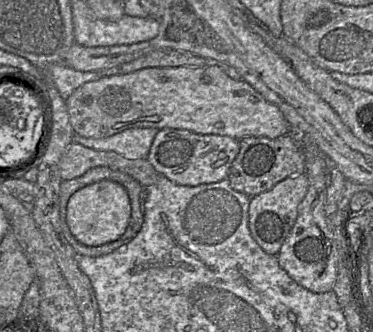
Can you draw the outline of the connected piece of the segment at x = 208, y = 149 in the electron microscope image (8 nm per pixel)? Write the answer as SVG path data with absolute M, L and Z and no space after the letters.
M164 128L155 135L146 159L158 175L178 185L197 186L226 179L238 152L239 140L229 136Z

